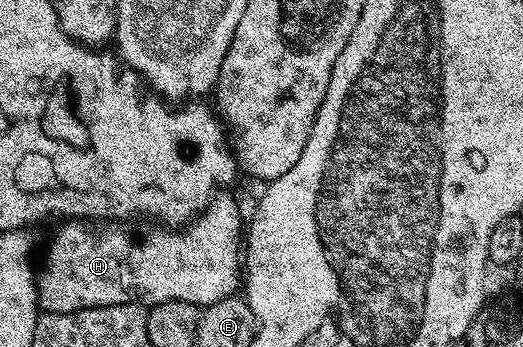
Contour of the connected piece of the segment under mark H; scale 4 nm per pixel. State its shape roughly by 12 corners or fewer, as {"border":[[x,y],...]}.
{"border":[[229,196],[180,230],[70,221],[37,307],[214,304],[243,284]]}

